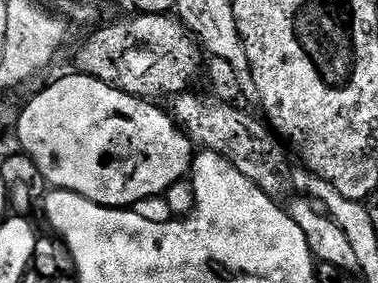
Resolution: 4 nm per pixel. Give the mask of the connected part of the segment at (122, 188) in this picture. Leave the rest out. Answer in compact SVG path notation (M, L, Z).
M74 75L75 77L63 77L60 81L52 83L48 89L43 89L31 102L28 103L17 117L17 129L19 125L19 141L22 152L37 163L40 176L53 182L55 189L67 189L71 193L81 195L85 199L89 199L93 203L103 205L107 209L131 209L137 203L141 203L141 199L149 199L150 197L161 197L166 194L169 187L173 187L173 183L184 180L192 172L193 169L193 144L186 132L170 116L168 118L157 104L142 97L134 97L128 93L122 93L121 90L113 88L112 85L106 85L104 81L98 81L96 77L85 77L82 75Z

